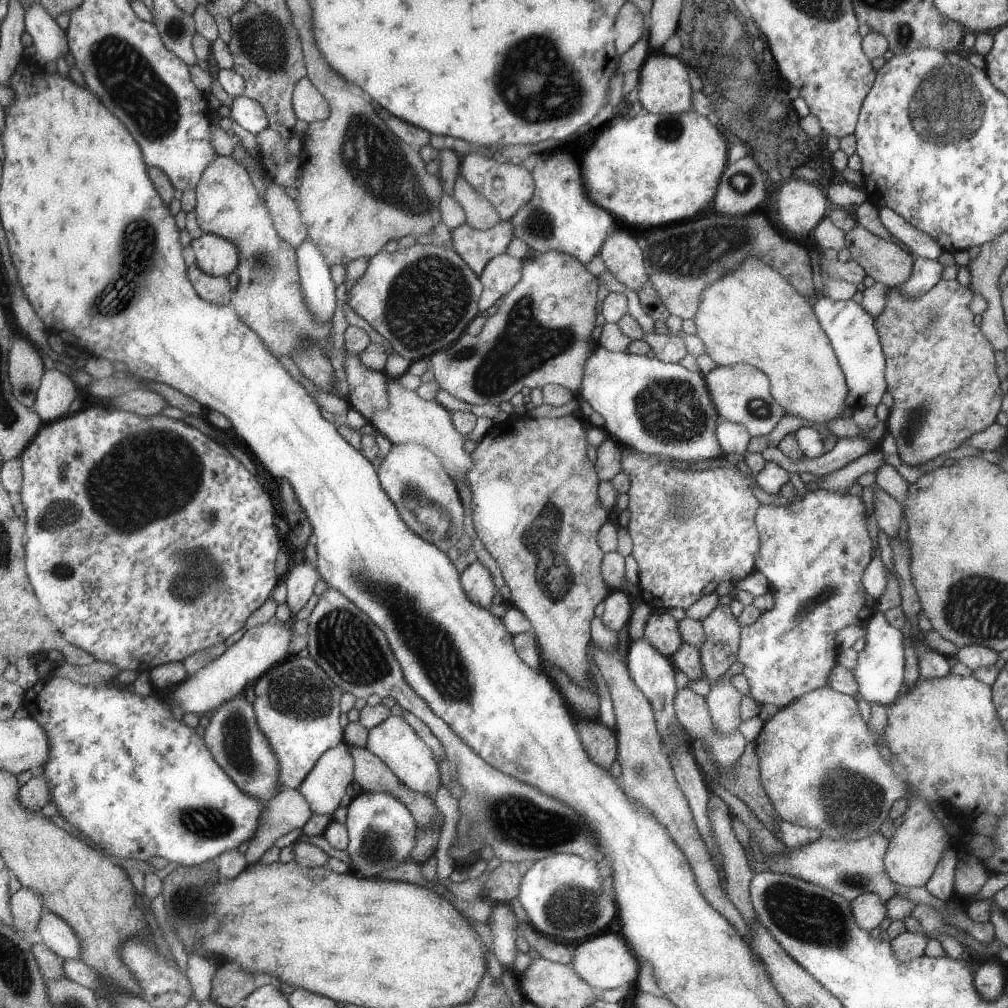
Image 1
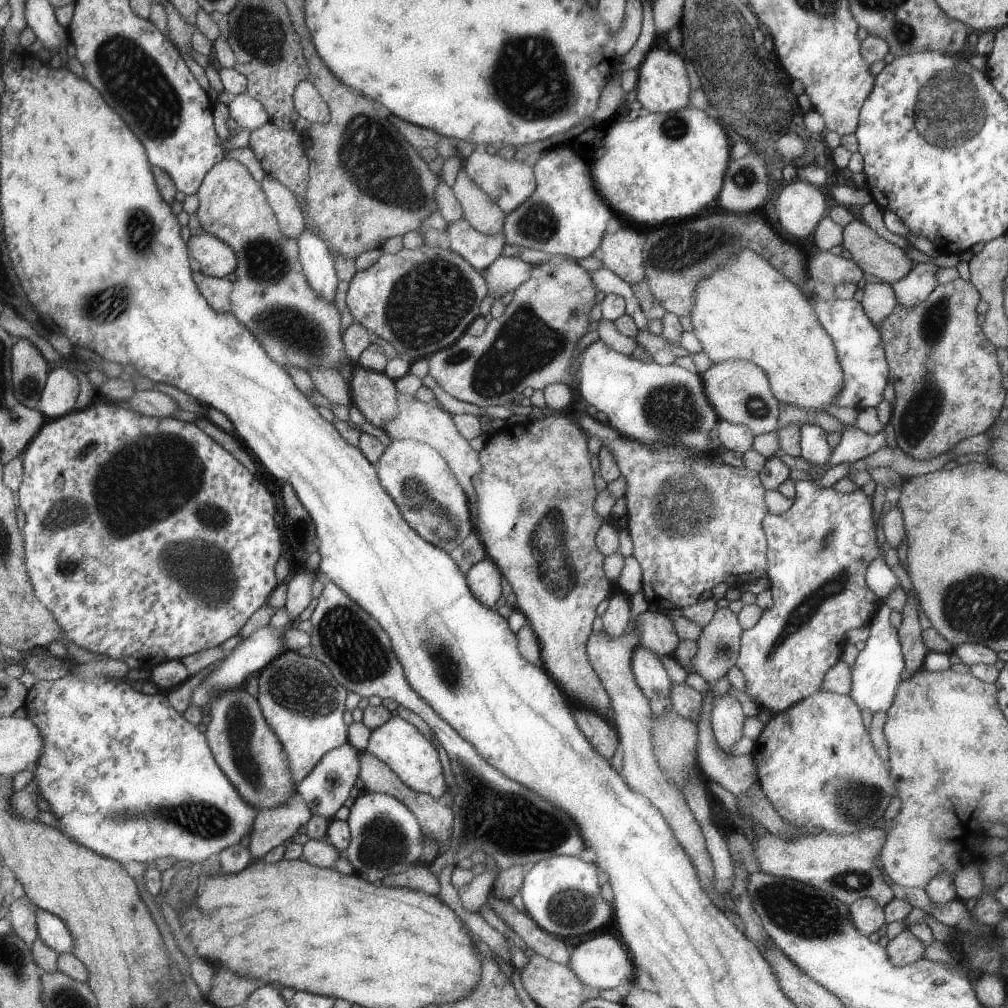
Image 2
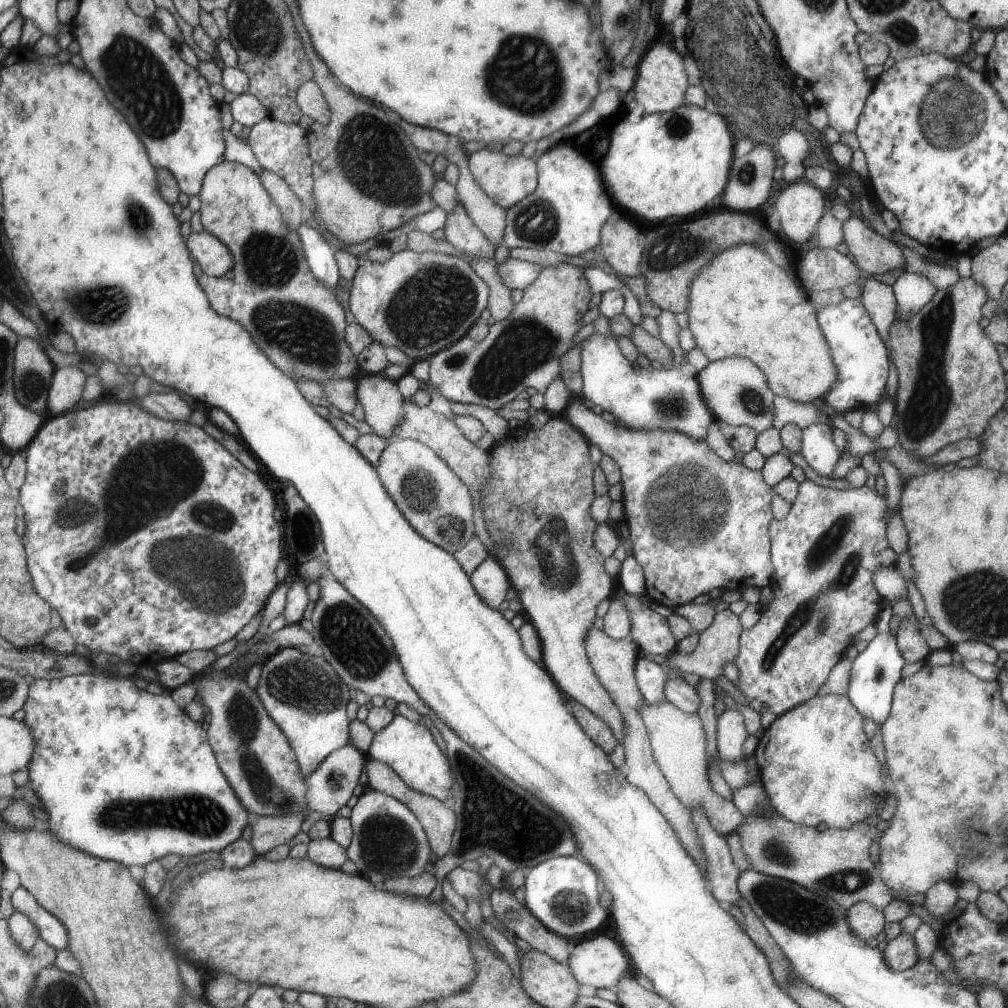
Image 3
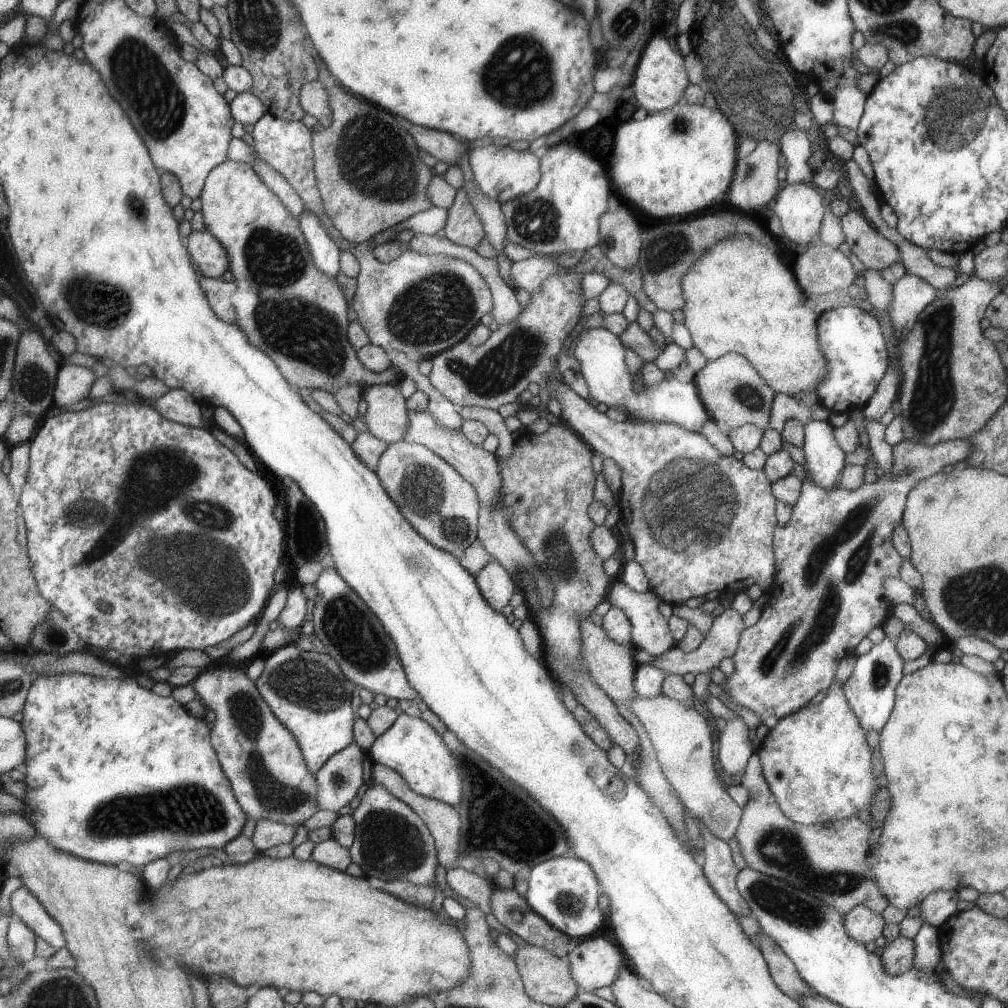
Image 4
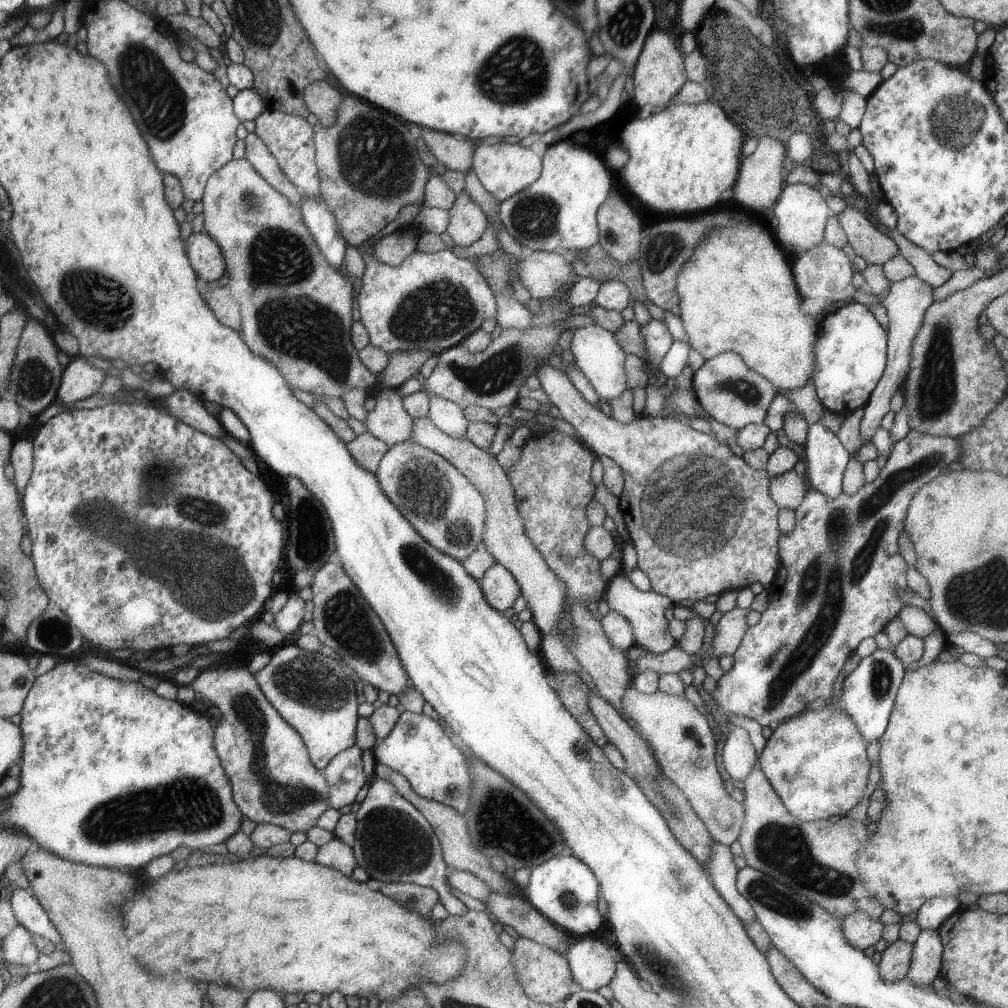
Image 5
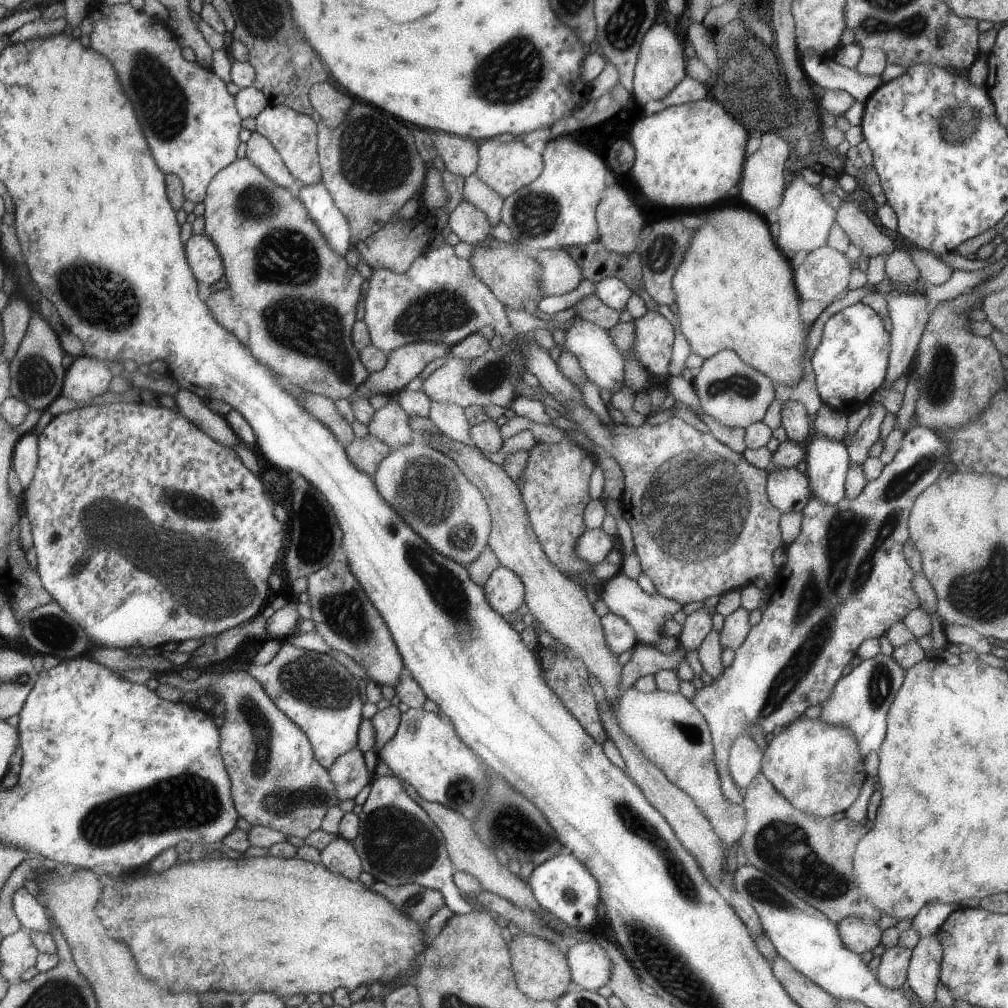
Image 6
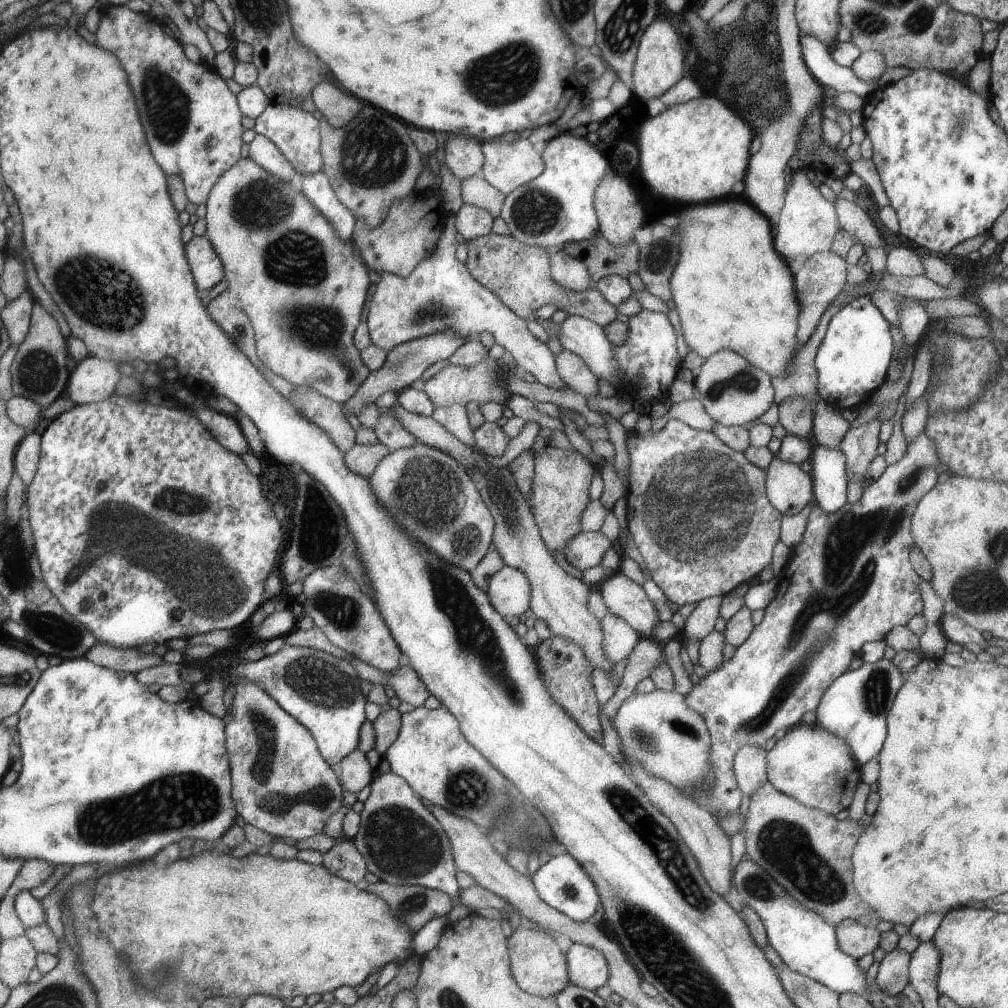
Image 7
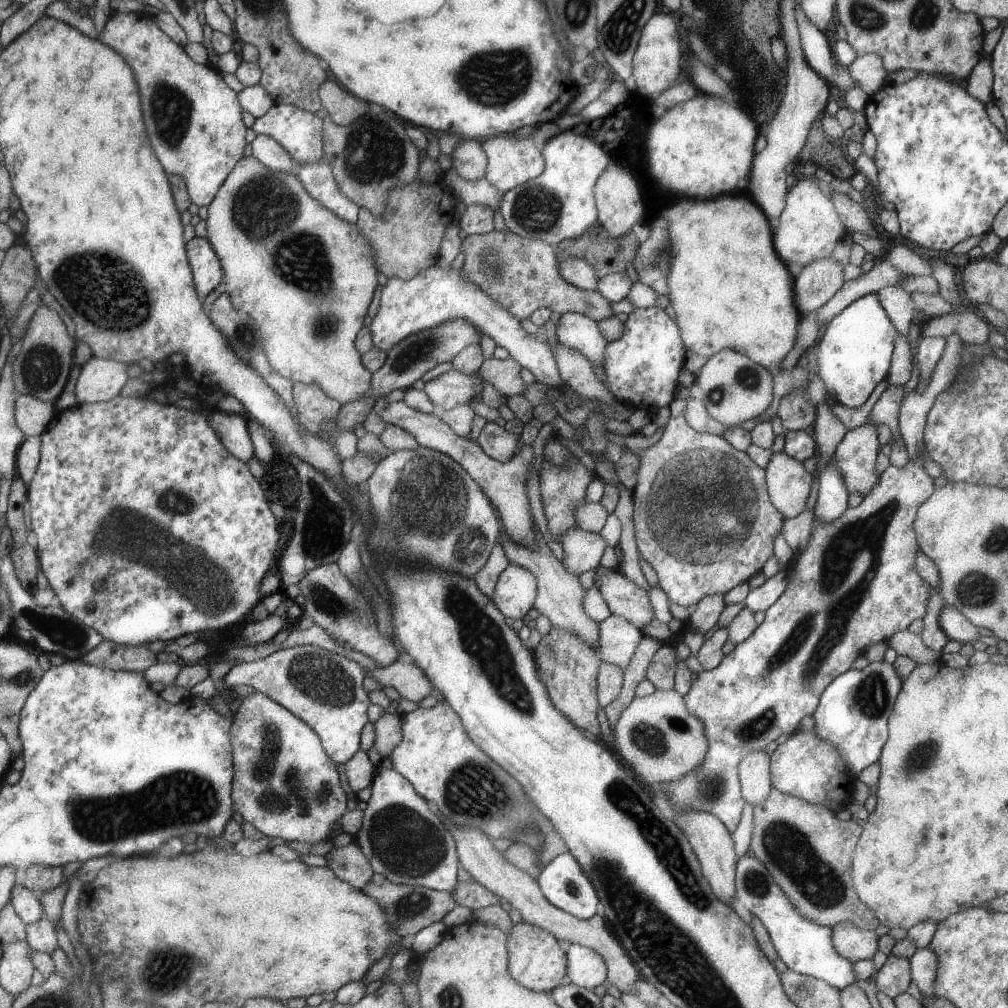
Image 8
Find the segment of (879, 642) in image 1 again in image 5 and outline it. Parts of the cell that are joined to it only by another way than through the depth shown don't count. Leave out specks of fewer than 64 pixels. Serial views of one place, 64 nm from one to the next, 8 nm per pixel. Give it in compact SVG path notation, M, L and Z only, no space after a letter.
M878 648L872 655L861 658L856 668L843 679L839 708L853 718L868 744L879 741L887 730L895 706L895 696L906 672L903 662L892 650Z

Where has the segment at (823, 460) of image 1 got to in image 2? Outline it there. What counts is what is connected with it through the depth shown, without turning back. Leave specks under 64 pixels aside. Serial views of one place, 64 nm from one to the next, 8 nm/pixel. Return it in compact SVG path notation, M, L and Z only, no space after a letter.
M846 426L846 430L842 434L842 440L837 447L833 448L833 453L829 462L822 467L817 465L811 465L808 461L805 461L802 456L791 457L786 453L775 453L774 457L780 457L789 467L790 470L817 470L823 474L826 470L840 464L842 462L856 462L863 459L865 456L875 453L877 450L887 446L886 444L886 431L884 428L876 434L868 434L862 429L856 426Z

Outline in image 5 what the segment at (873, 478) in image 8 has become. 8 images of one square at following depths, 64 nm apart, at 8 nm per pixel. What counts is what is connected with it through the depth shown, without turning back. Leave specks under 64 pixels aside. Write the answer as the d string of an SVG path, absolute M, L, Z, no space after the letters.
M914 275L901 281L891 283L888 294L883 298L883 306L889 318L888 329L888 364L883 378L879 380L878 386L871 396L871 400L863 407L862 420L858 421L858 439L860 446L867 444L876 434L880 422L887 412L890 412L889 402L898 388L904 386L911 361L911 348L914 337L922 326L924 315L928 307L935 301L933 299L933 288L923 280Z

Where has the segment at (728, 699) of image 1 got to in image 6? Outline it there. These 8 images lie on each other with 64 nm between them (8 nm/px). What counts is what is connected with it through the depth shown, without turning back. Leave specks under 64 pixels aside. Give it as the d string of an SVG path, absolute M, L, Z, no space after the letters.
M740 735L739 739L735 740L730 754L730 771L740 788L747 788L761 772L764 753L750 737Z

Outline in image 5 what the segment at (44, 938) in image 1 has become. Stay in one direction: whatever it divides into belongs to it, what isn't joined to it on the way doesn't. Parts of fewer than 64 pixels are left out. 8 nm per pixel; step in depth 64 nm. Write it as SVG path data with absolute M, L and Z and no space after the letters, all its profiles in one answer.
M16 889L12 902L20 924L27 926L35 935L55 942L59 948L65 947L63 934L31 889Z

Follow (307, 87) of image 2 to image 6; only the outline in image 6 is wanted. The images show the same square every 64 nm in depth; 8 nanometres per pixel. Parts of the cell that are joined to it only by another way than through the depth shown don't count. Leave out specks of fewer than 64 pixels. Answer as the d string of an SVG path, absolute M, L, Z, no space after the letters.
M330 82L316 83L310 90L310 101L321 116L321 120L329 128L339 126L351 111L354 99L342 94Z

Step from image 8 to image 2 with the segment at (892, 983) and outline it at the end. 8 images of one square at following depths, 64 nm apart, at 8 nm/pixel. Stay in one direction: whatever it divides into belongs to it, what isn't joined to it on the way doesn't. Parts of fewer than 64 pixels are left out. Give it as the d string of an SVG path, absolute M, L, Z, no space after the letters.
M906 929L889 941L886 949L893 964L903 967L924 958L926 947L910 929Z

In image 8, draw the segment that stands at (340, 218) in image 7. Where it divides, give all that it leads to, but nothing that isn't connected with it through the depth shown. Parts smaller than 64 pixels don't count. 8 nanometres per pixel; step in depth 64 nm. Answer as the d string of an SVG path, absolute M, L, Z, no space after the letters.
M324 156L318 162L300 164L297 176L316 200L335 212L336 216L355 224L360 208L340 192L334 169Z

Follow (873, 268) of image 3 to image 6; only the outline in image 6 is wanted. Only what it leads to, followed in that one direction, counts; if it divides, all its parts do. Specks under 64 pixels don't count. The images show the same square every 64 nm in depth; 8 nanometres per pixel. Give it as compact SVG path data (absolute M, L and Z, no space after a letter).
M842 200L837 208L838 219L836 222L846 232L852 244L862 251L864 258L891 254L895 242L883 234L857 204Z

